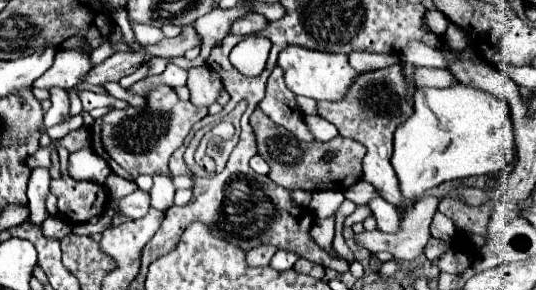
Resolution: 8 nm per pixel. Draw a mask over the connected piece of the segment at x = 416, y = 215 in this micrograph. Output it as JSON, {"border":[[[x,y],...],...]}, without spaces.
{"border":[[[422,196],[412,208],[410,214],[404,214],[400,230],[394,234],[386,234],[380,230],[356,234],[354,240],[358,246],[380,252],[386,250],[396,260],[418,260],[424,252],[426,242],[430,240],[430,222],[438,210],[440,198]]]}

